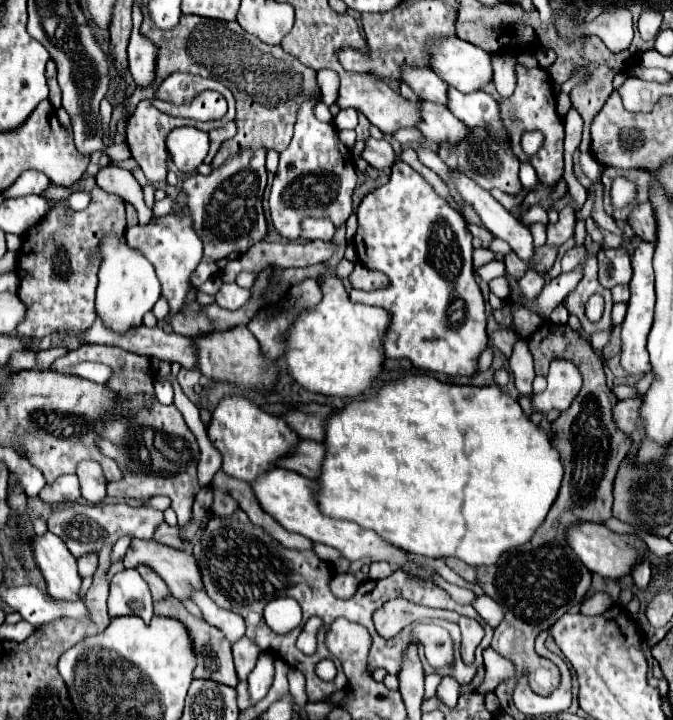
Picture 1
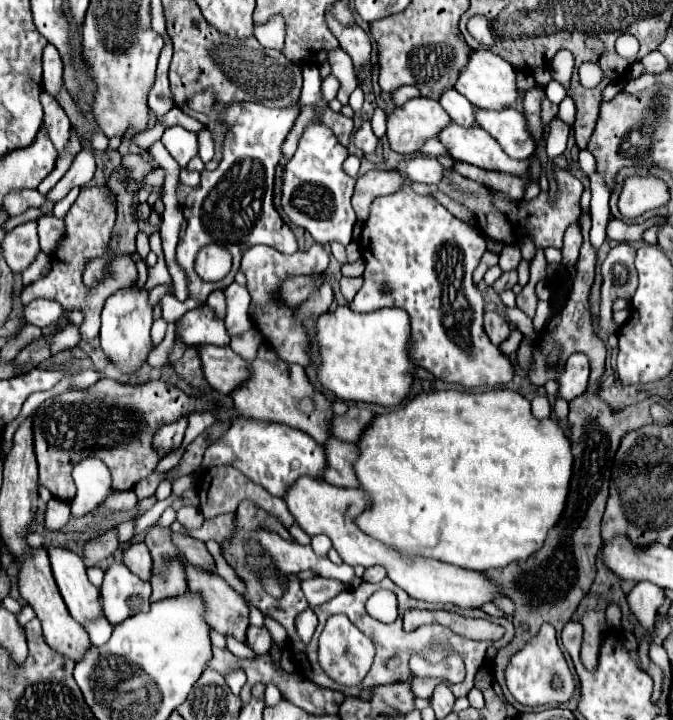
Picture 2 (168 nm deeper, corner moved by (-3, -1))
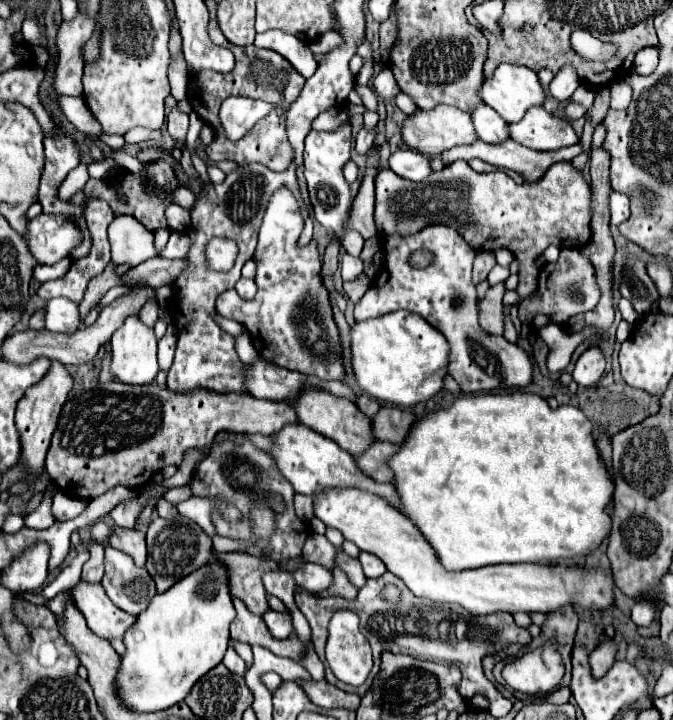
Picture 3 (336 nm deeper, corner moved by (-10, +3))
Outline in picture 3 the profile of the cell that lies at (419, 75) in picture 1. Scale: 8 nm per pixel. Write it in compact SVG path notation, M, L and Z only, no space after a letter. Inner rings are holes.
M478 104L470 110L470 116L472 116L472 124L474 124L474 130L480 140L484 140L488 144L496 144L496 142L508 138L506 122L490 106Z

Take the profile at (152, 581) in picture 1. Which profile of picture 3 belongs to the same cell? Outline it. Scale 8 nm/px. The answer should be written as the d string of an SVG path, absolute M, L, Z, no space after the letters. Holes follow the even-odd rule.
M114 528L112 536L110 536L110 546L118 548L122 552L126 552L128 556L132 556L134 564L138 564L140 568L144 568L146 564L146 536L140 530L122 530L122 528Z

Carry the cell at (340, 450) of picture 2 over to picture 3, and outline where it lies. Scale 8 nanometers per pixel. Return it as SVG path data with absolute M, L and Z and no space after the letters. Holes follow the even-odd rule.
M374 442L370 444L368 450L364 450L362 454L354 456L354 462L358 464L358 468L370 476L376 482L390 482L392 472L386 466L386 460L398 450L398 444L390 444L390 442Z

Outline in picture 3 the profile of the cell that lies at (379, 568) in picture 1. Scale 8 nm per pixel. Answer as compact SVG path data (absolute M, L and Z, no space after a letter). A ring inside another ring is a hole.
M360 552L360 564L364 568L364 574L366 578L376 578L376 576L382 576L386 572L386 566L380 558L376 558L374 554L366 554L366 552Z

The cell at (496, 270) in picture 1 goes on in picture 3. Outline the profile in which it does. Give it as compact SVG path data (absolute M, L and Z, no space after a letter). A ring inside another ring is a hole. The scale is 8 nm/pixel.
M496 264L496 266L490 270L490 274L488 274L488 282L494 286L494 284L498 284L498 282L504 282L508 276L510 276L508 268L504 268L504 266L498 266L498 264Z

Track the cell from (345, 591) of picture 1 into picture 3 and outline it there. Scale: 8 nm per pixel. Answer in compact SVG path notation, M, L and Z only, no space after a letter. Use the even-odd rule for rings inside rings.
M310 562L304 564L302 568L298 568L294 572L294 578L296 578L300 588L304 588L304 590L308 588L308 592L312 592L312 594L328 590L332 586L332 582L334 582L332 570L322 568L318 564L310 564ZM306 580L308 580L308 584L306 584Z

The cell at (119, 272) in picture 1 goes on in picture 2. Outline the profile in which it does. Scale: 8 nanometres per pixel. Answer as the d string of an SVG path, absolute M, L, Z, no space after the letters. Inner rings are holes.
M123 288L107 298L101 312L101 348L125 376L137 374L151 352L149 330L153 324L153 314L147 302L147 294L149 292L143 288Z

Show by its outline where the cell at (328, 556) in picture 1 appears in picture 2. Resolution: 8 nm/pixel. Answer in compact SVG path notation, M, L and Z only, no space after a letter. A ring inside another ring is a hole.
M317 534L317 536L311 536L311 546L313 546L315 552L327 554L329 548L331 548L331 540L327 536L323 536L323 534Z

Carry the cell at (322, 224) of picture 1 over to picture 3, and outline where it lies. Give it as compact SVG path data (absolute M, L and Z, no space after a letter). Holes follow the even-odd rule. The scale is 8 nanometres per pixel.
M344 254L342 256L342 262L340 262L340 268L342 268L342 278L344 280L354 280L362 274L364 266L362 266L362 260L360 258L354 258L350 254Z

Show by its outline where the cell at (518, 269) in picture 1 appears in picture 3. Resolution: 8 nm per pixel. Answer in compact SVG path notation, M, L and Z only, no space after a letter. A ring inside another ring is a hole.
M498 282L478 302L480 326L494 336L498 336L498 334L502 336L502 332L504 332L504 306L502 306L504 292L506 292L506 284Z

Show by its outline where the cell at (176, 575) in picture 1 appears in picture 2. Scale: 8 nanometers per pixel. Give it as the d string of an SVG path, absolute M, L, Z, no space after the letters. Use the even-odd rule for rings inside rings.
M183 562L187 570L187 582L191 592L201 592L205 598L205 616L213 630L223 636L233 636L239 642L247 642L249 628L249 606L219 574L199 572Z

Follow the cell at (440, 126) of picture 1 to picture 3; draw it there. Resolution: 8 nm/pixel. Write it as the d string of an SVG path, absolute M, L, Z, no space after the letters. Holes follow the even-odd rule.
M508 138L508 140L504 140L504 142L498 142L498 144L486 144L486 142L482 142L482 140L476 140L476 142L470 144L470 146L452 148L452 150L448 150L446 154L442 154L442 160L444 160L446 164L452 164L454 160L460 160L460 158L464 158L464 160L480 158L480 160L496 166L496 168L514 170L514 172L522 174L526 182L534 184L534 182L542 180L542 176L546 174L546 170L548 170L554 162L560 162L560 160L568 160L568 162L570 162L570 160L572 160L574 156L578 156L580 152L582 152L582 146L580 146L580 144L574 144L574 146L570 146L570 148L552 150L552 152L536 152L536 150L530 150L530 148L526 148L526 146L522 146L522 144L516 144L514 140Z

